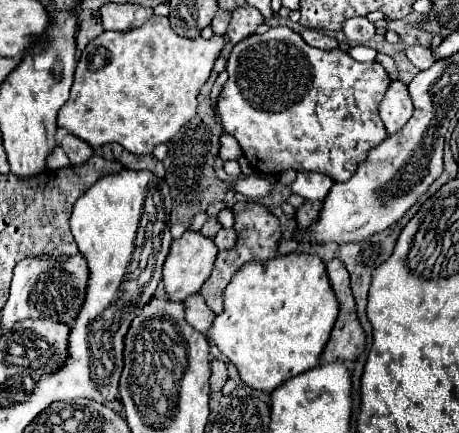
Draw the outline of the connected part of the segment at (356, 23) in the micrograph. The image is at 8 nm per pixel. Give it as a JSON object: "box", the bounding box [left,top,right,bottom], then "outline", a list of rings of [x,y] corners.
{"box":[342,17,376,43],"outline":[[[350,17],[344,21],[342,31],[350,43],[370,43],[376,33],[374,25],[366,17]]]}

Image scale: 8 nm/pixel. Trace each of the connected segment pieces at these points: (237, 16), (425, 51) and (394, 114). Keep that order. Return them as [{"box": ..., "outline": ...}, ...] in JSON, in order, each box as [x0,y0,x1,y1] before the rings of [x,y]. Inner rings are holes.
[{"box":[226,5,264,43],"outline":[[[244,5],[244,7],[238,7],[232,13],[232,19],[230,19],[226,35],[230,37],[232,43],[238,43],[238,41],[246,39],[248,35],[252,35],[262,23],[264,23],[264,17],[260,15],[260,11],[256,7]]]},{"box":[406,45,436,71],"outline":[[[412,45],[412,47],[406,47],[406,55],[410,59],[410,63],[414,63],[420,71],[422,69],[428,69],[432,67],[432,63],[436,61],[432,51],[428,47],[422,47],[422,45]]]},{"box":[380,81,412,133],"outline":[[[392,81],[384,99],[380,101],[380,119],[388,133],[396,133],[412,117],[412,99],[402,81]]]}]

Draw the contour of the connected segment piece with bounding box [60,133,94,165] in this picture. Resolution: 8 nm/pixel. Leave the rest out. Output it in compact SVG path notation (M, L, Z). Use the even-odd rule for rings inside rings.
M70 133L62 139L60 147L64 149L64 153L68 155L68 159L70 159L72 165L86 163L86 159L90 159L94 155L94 149L88 143L84 143L82 139L78 139L78 137L70 135Z

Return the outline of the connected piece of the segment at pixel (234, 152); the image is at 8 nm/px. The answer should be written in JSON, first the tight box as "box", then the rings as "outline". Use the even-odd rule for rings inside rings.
{"box":[218,133,242,161],"outline":[[[228,133],[220,135],[220,153],[218,153],[218,157],[220,157],[222,161],[240,159],[240,157],[242,157],[242,149],[240,149],[238,141],[236,141],[232,135],[228,135]]]}

